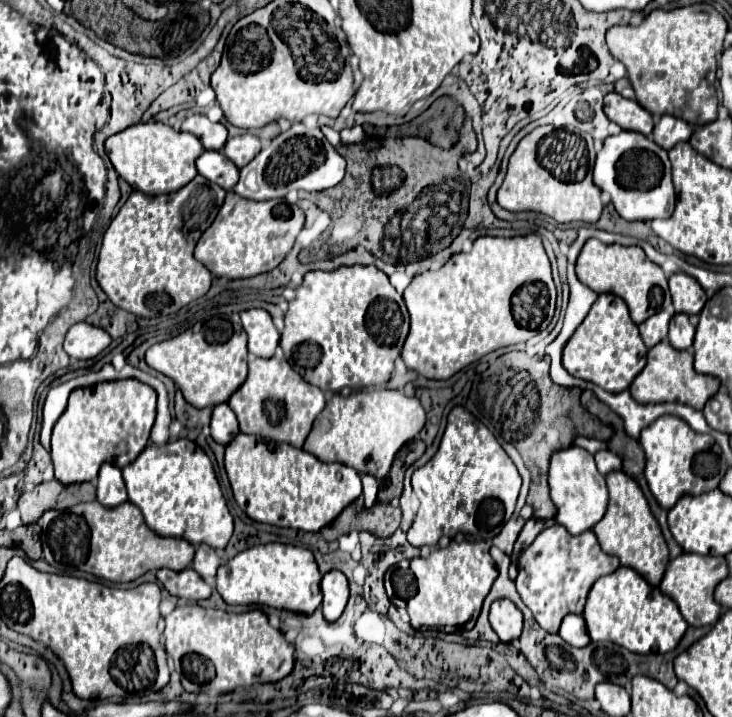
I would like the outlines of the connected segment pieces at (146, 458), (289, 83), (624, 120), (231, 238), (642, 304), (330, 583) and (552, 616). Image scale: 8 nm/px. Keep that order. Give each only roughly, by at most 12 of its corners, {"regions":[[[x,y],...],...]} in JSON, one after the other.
{"regions":[[[197,443],[149,445],[123,469],[157,535],[227,547],[229,513]],[[239,19],[211,87],[227,121],[339,117],[355,95],[347,59],[333,81],[301,79],[269,19]],[[619,93],[605,95],[605,115],[621,129],[649,135],[653,115]],[[229,191],[195,259],[253,277],[285,259],[299,205]],[[589,239],[577,277],[615,293],[637,325],[673,311],[667,277],[641,247]],[[341,571],[321,579],[323,617],[337,621],[347,605],[349,585]],[[543,529],[519,555],[523,603],[549,633],[619,559],[593,531]]]}

